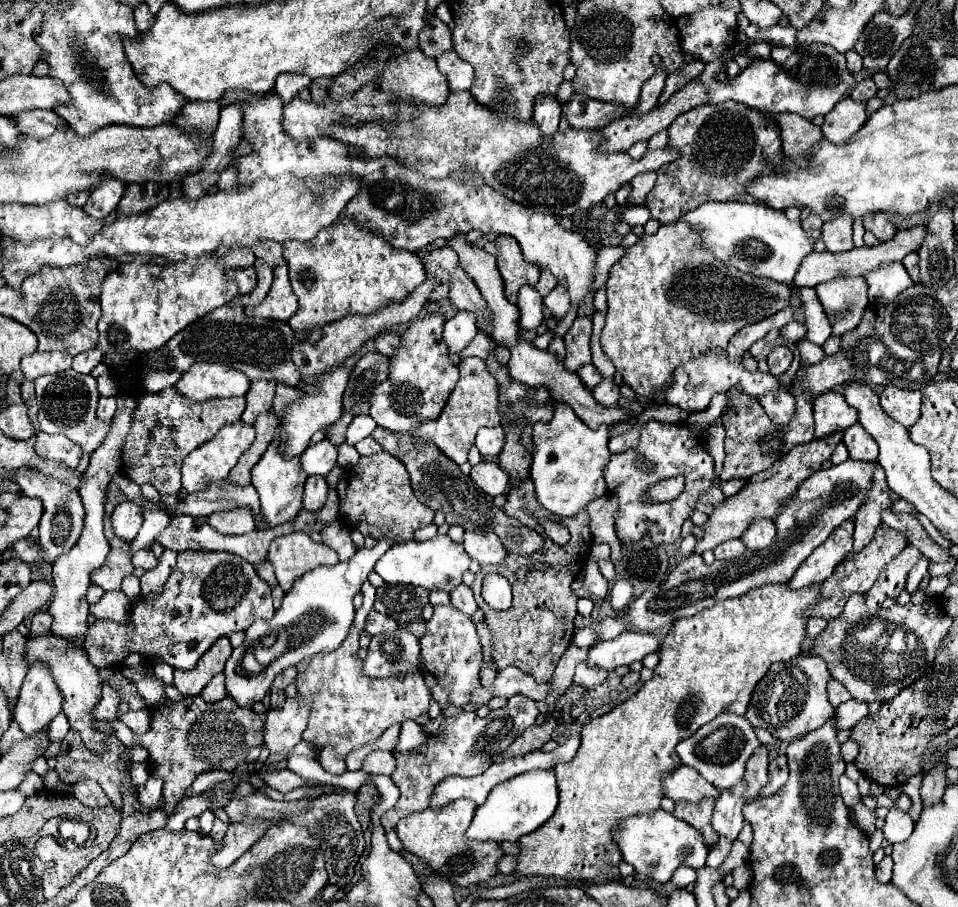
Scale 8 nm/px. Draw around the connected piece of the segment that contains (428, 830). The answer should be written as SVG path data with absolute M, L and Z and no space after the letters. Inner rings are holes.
M455 800L447 806L443 806L441 810L427 808L419 814L409 814L397 822L399 840L407 852L425 860L425 864L433 872L449 878L451 882L455 882L459 886L485 882L497 874L497 862L503 856L503 850L501 848L483 848L485 846L483 842L467 840L465 830L471 824L475 808L477 808L477 804L471 800Z

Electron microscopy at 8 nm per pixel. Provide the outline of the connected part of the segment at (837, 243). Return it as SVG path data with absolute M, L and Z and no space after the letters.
M837 216L831 222L823 224L823 242L827 252L847 252L853 248L853 218L851 216Z

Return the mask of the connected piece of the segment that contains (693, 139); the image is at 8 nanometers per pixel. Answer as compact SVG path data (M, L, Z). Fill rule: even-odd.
M739 102L691 108L667 128L667 134L667 146L677 150L679 158L657 170L659 178L645 200L651 216L661 224L677 222L683 212L697 208L703 200L737 200L747 196L747 186L759 174L769 172L769 168L779 170L785 156L779 126L763 112Z

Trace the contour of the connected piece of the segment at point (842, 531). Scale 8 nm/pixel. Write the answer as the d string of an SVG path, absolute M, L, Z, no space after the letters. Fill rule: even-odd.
M847 520L847 524L841 524L839 528L835 528L835 532L831 532L827 544L815 548L815 552L797 568L787 586L807 588L811 584L821 584L833 574L835 566L843 560L851 546L853 546L853 520Z

